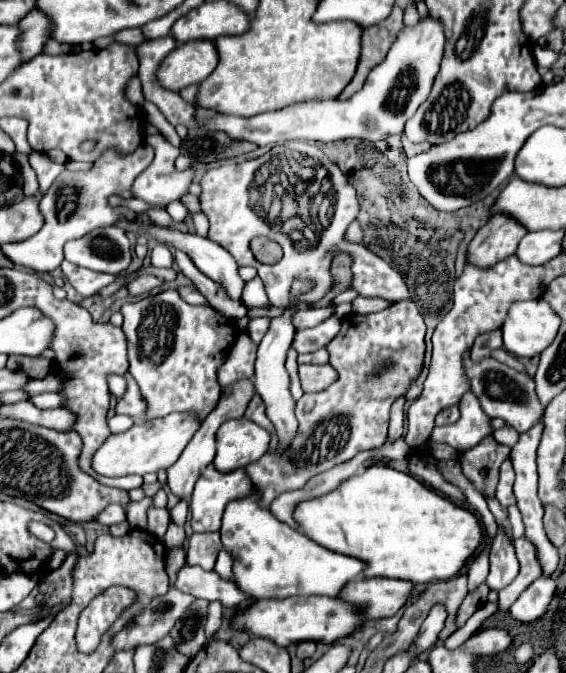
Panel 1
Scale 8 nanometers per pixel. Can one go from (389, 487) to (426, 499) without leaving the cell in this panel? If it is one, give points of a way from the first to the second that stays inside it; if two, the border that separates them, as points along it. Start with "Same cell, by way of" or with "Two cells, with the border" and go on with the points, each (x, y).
Same cell, by way of (407, 497)

